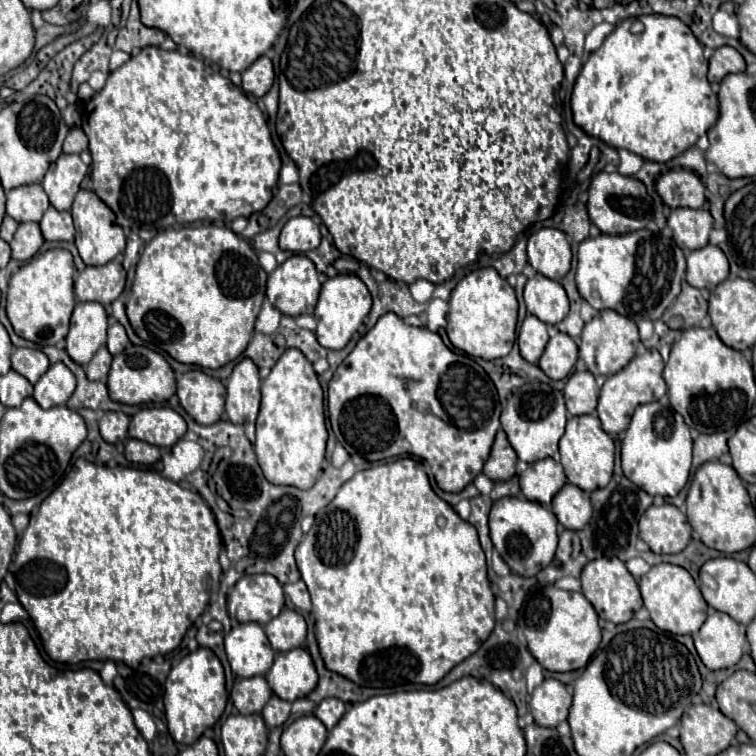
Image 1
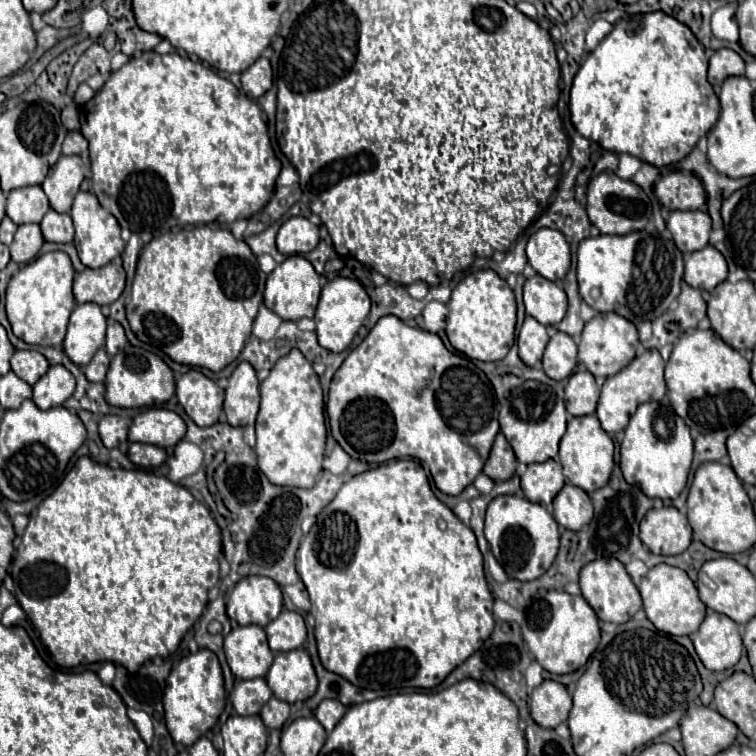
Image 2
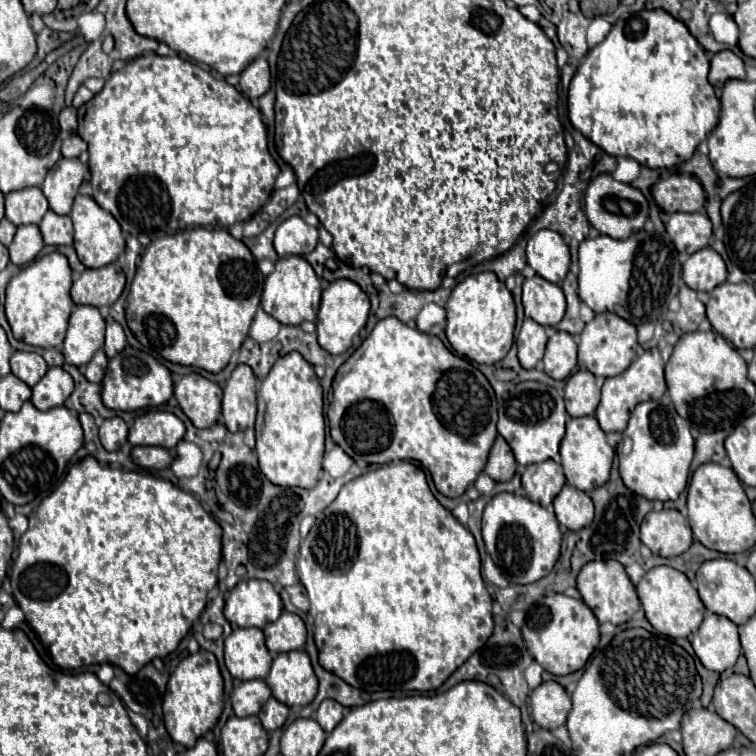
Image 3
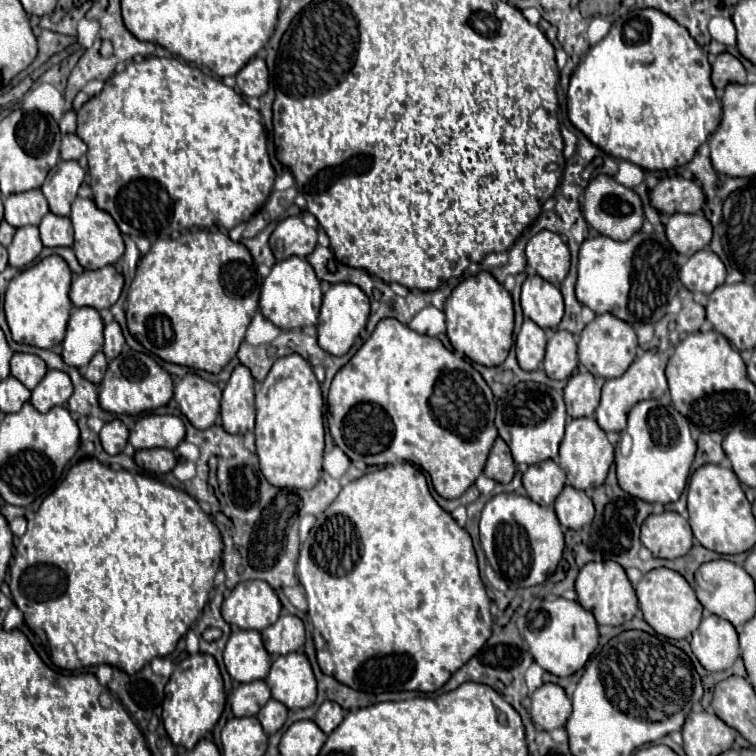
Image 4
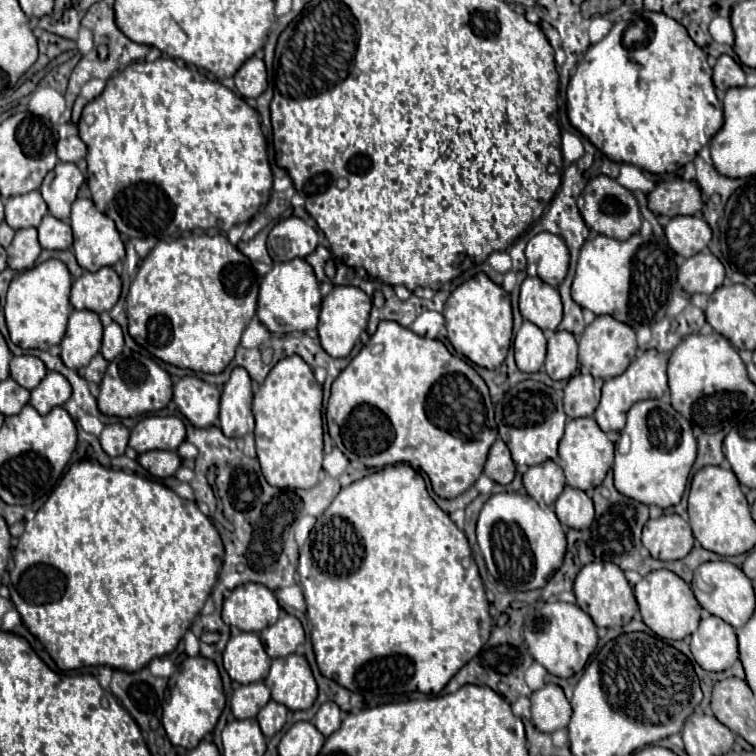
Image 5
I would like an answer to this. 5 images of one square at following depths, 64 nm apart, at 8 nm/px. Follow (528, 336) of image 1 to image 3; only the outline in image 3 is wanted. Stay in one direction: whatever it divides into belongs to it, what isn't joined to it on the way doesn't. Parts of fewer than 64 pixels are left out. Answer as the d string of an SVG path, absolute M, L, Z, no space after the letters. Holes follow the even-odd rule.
M526 318L516 346L518 346L518 360L524 368L536 368L536 364L542 360L544 356L544 348L546 348L548 336L544 332L544 326L540 326L538 322L534 322L532 318Z

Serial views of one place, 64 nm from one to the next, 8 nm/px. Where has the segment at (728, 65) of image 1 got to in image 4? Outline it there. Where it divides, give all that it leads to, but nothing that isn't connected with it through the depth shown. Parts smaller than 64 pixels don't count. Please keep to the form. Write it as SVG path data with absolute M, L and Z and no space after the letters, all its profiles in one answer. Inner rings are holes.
M722 52L722 54L718 54L716 62L712 64L712 84L714 84L714 88L722 90L730 82L746 84L746 70L736 56Z

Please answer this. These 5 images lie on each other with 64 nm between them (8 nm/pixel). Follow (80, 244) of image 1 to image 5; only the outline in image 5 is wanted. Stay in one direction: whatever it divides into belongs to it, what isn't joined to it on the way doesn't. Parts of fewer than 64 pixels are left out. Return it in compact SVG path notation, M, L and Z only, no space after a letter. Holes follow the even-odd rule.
M78 198L72 204L72 216L70 216L70 224L74 230L74 256L80 264L80 268L88 270L88 272L96 272L98 268L104 266L114 266L118 260L124 258L124 242L114 226L114 220L110 220L104 212L100 212L92 200L88 198Z

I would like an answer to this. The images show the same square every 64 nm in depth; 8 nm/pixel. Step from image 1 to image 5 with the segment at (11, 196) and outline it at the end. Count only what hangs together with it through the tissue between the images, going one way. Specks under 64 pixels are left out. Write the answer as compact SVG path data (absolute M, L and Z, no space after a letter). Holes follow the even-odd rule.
M38 190L22 196L12 196L6 202L6 222L14 230L38 226L46 214L48 214L48 206Z

